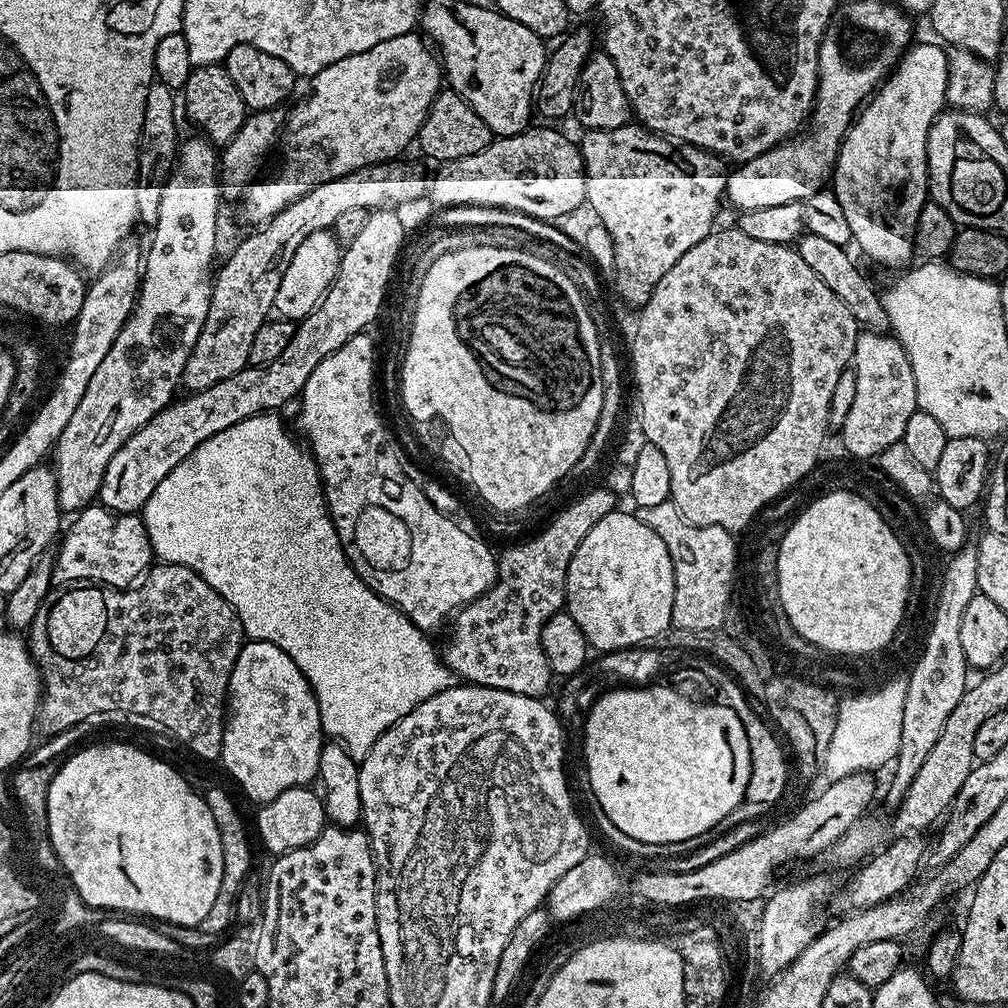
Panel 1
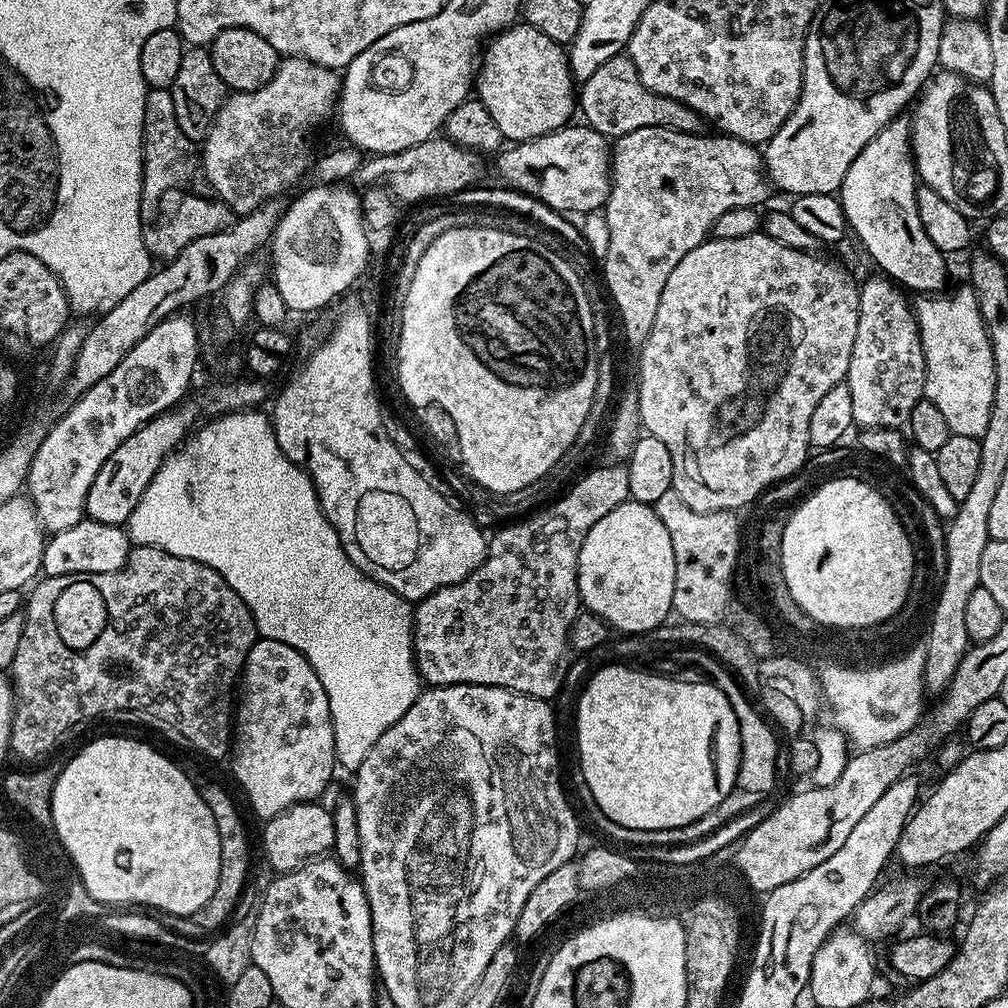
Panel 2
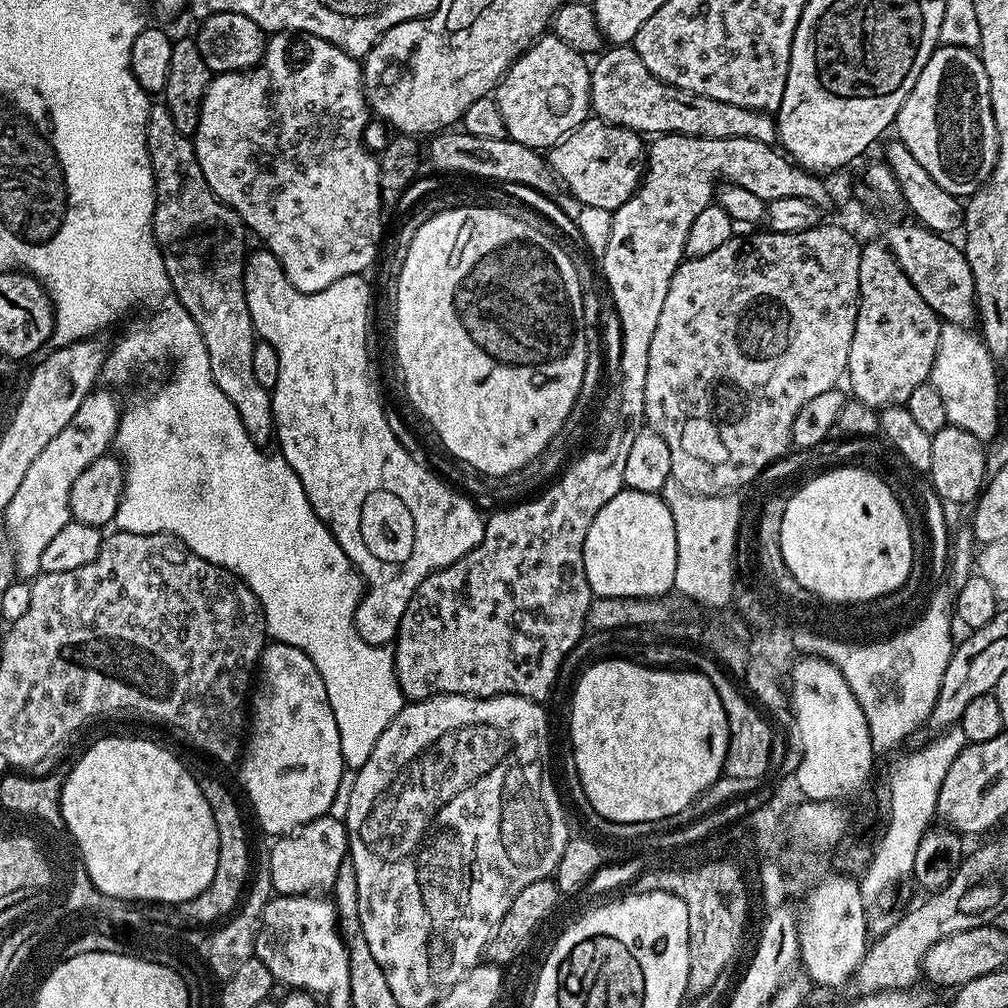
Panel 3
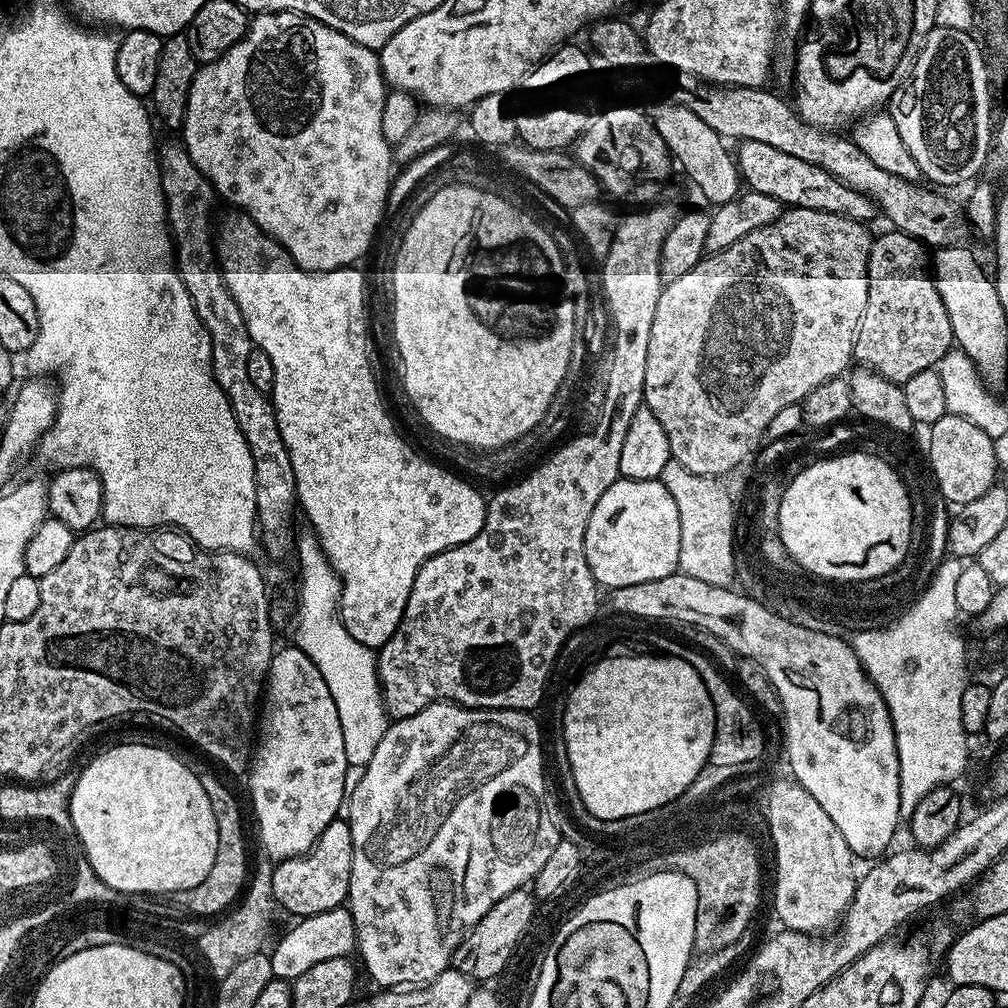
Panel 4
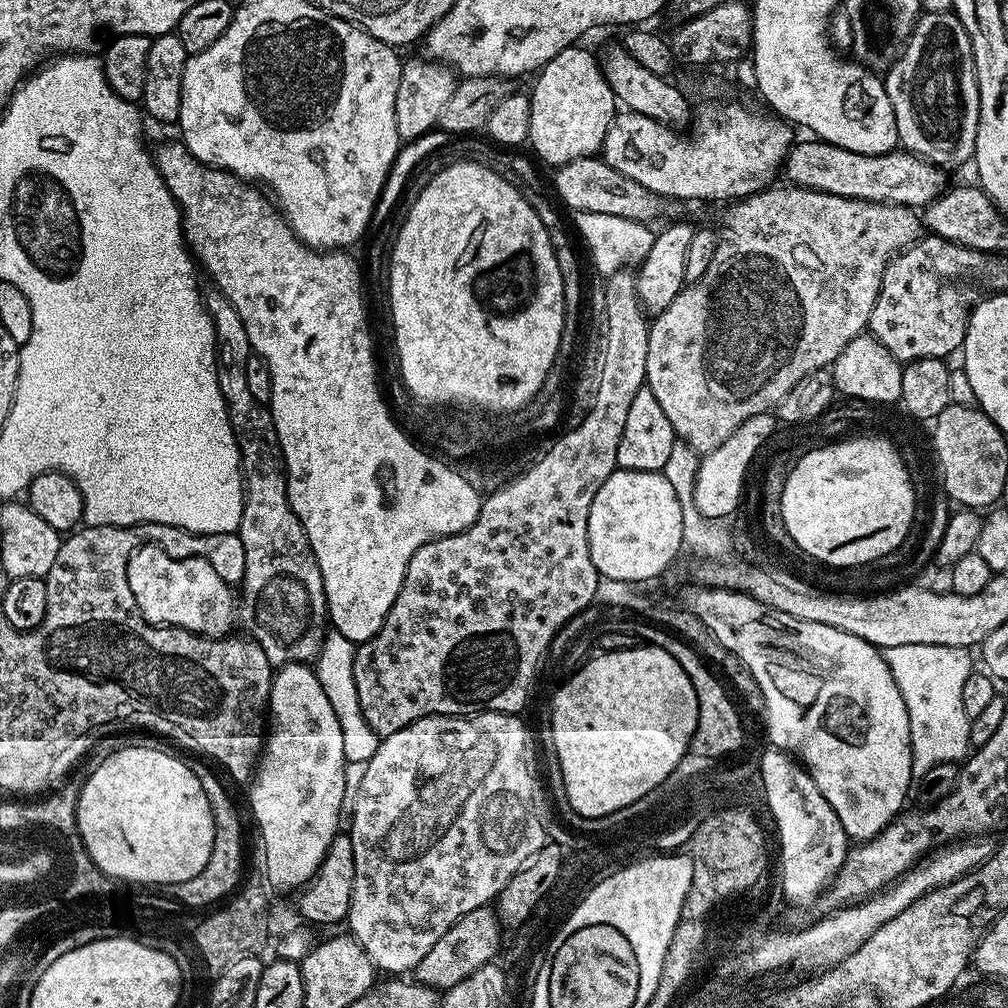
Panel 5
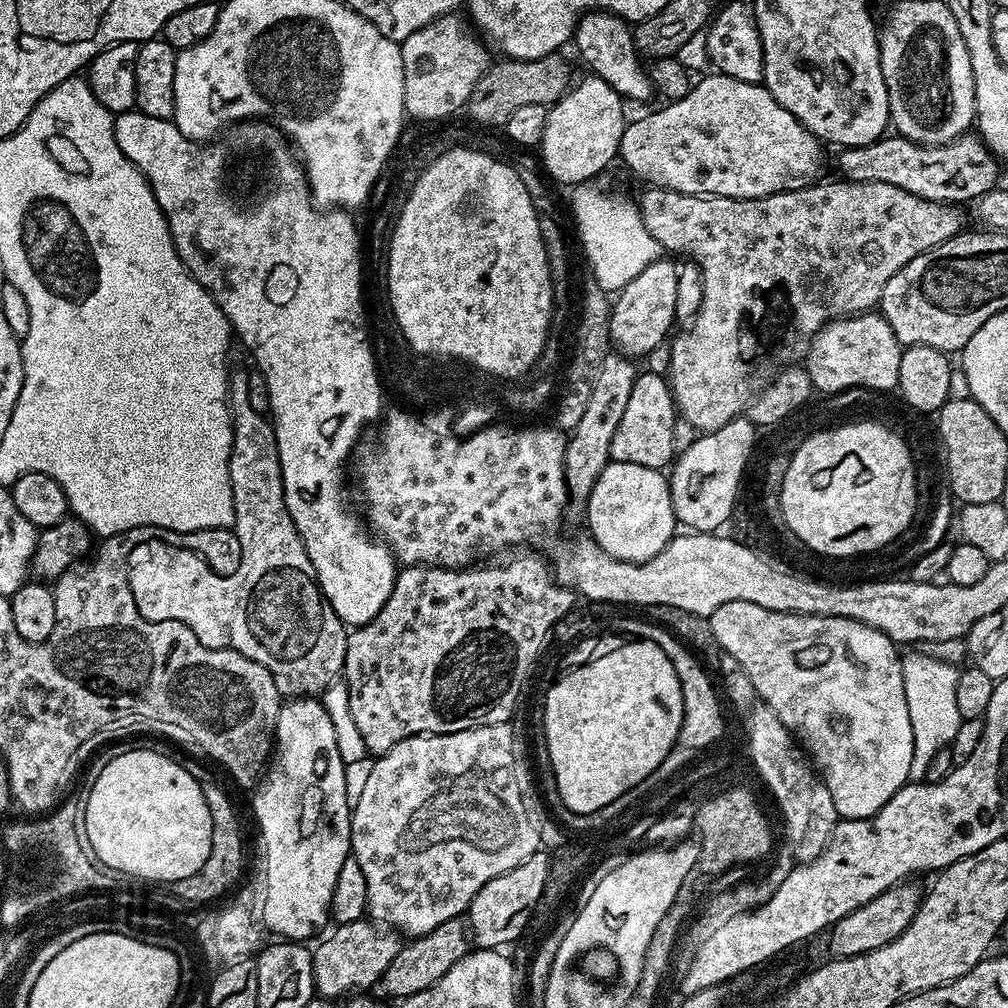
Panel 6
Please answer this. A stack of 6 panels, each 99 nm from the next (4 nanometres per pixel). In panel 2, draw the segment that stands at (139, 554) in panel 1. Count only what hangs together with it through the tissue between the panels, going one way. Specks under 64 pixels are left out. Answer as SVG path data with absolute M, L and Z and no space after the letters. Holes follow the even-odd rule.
M90 519L79 520L61 532L51 533L44 546L44 557L40 563L44 576L62 574L106 574L128 563L130 541L128 533L119 524L103 524Z

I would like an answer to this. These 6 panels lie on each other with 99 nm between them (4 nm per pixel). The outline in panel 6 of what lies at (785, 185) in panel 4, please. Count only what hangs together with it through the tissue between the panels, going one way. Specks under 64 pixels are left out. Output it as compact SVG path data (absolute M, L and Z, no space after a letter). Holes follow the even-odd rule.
M888 134L861 148L844 148L840 156L839 175L845 180L862 182L890 182L902 190L910 190L920 198L937 200L943 204L959 205L962 200L975 201L997 187L1001 165L979 135L965 134L948 141L947 144L918 144L899 134Z

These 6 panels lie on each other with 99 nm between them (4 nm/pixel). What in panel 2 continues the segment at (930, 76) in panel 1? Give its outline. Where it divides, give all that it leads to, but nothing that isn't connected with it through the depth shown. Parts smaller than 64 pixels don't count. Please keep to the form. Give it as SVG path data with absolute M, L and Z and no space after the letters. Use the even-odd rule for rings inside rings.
M897 118L890 121L865 146L862 154L854 158L854 162L850 162L850 170L846 170L845 180L838 191L838 199L844 208L844 219L851 235L853 232L860 239L860 244L868 251L869 258L881 268L877 269L887 279L903 286L909 293L936 294L945 287L943 284L948 280L948 264L944 261L947 260L945 253L940 252L934 242L930 242L922 226L916 205L917 187L918 173L912 155L910 124L907 119Z

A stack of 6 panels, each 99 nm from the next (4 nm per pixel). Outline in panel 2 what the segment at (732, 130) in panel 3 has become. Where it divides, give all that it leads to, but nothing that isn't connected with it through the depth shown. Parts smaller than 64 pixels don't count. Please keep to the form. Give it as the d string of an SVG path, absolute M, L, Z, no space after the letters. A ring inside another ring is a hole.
M626 54L610 58L610 62L602 62L590 78L583 81L578 92L578 108L584 111L587 127L602 133L609 138L625 136L634 130L643 128L673 128L676 132L701 131L702 117L692 108L686 107L669 96L654 94L642 86L642 78L638 78L638 70L634 62Z

